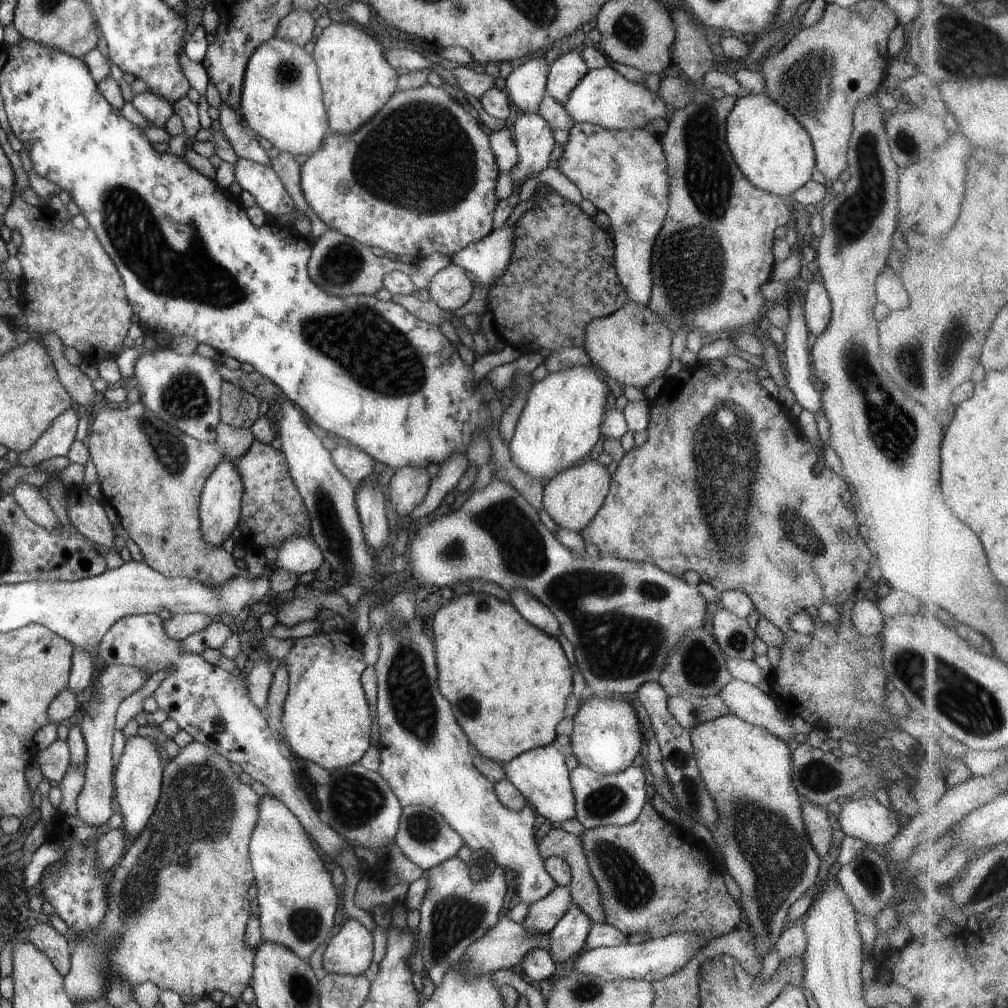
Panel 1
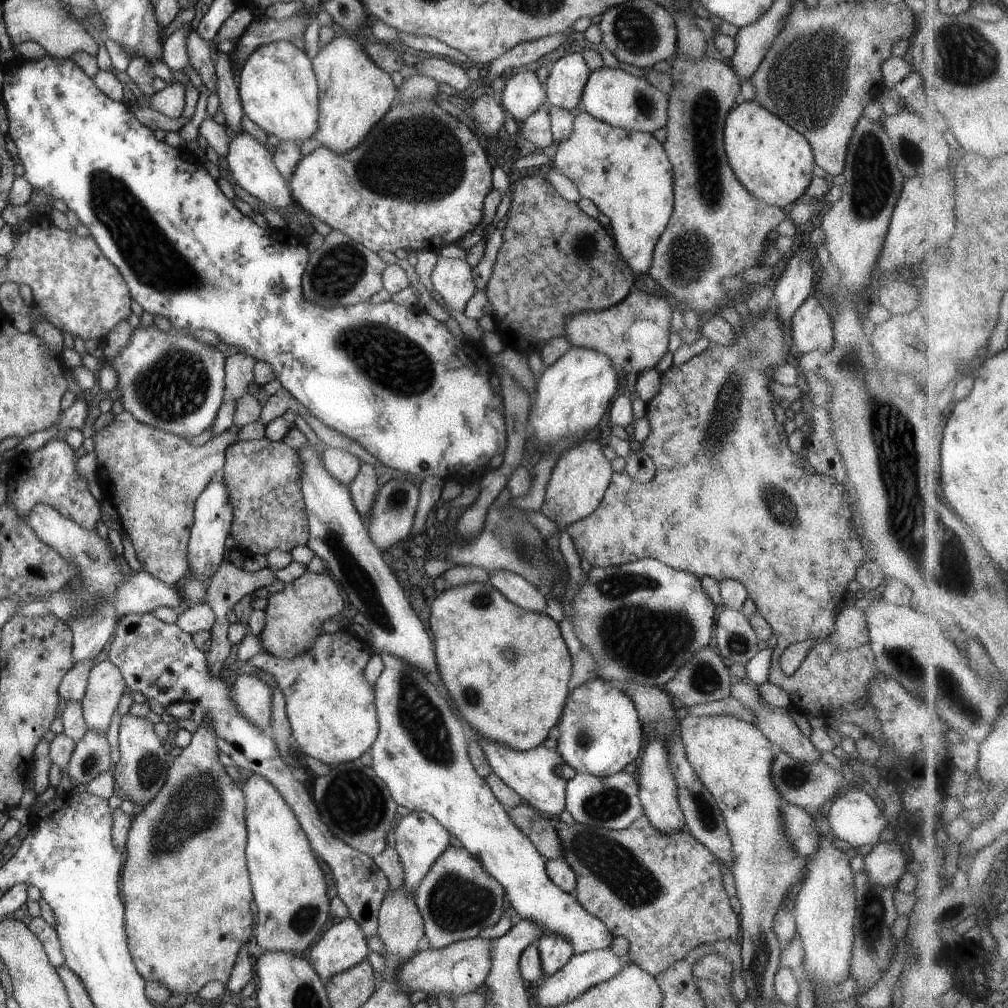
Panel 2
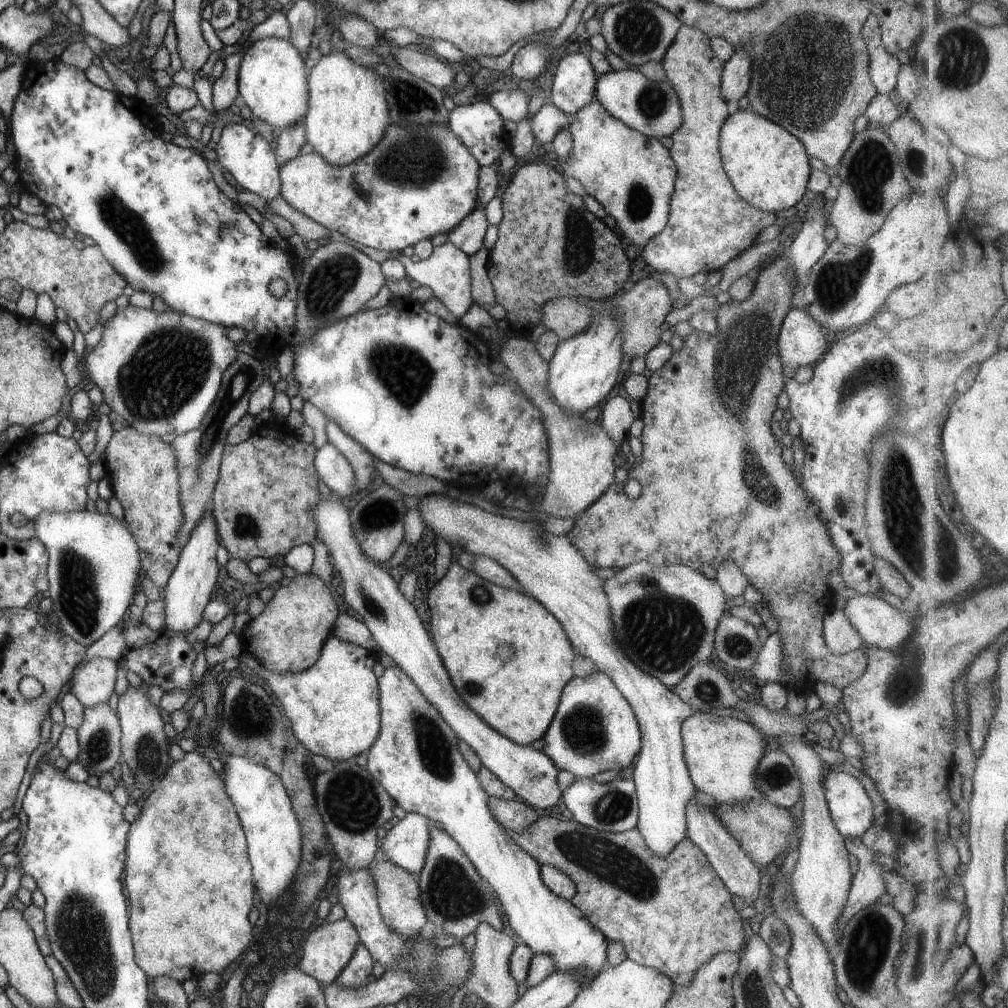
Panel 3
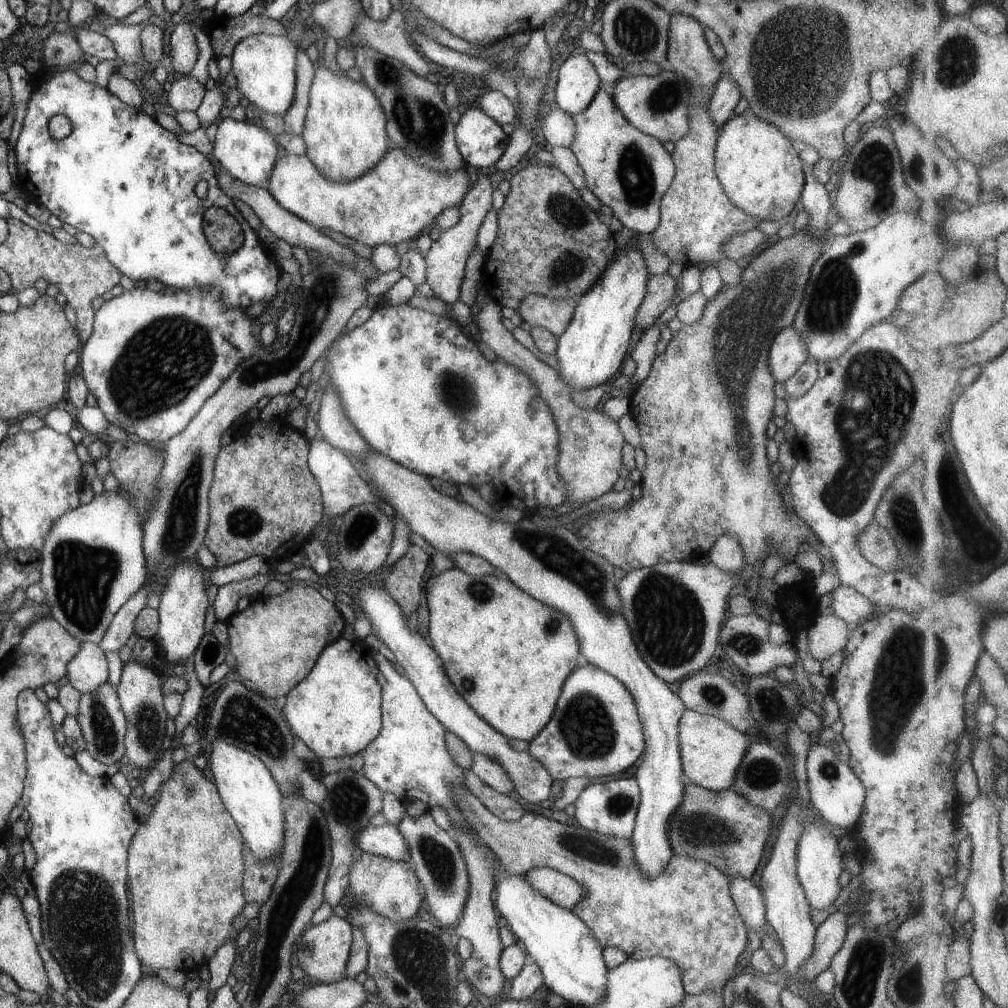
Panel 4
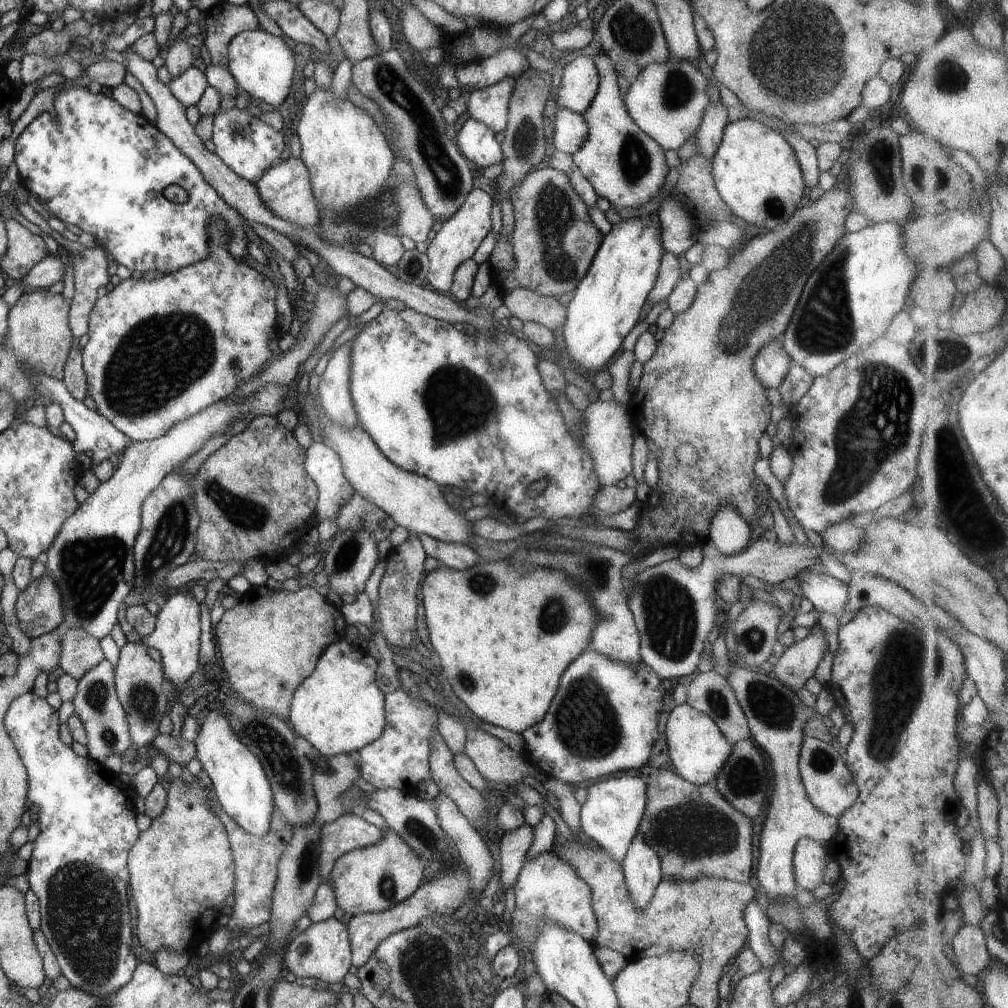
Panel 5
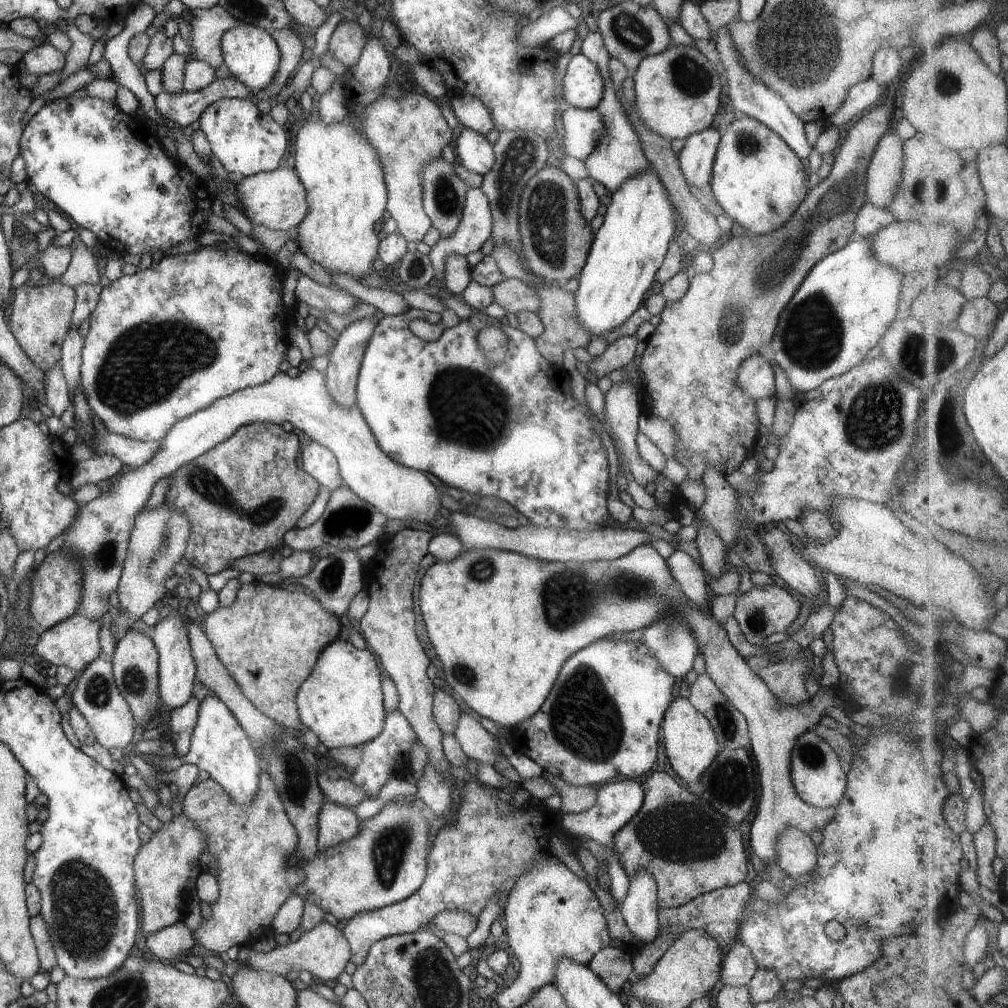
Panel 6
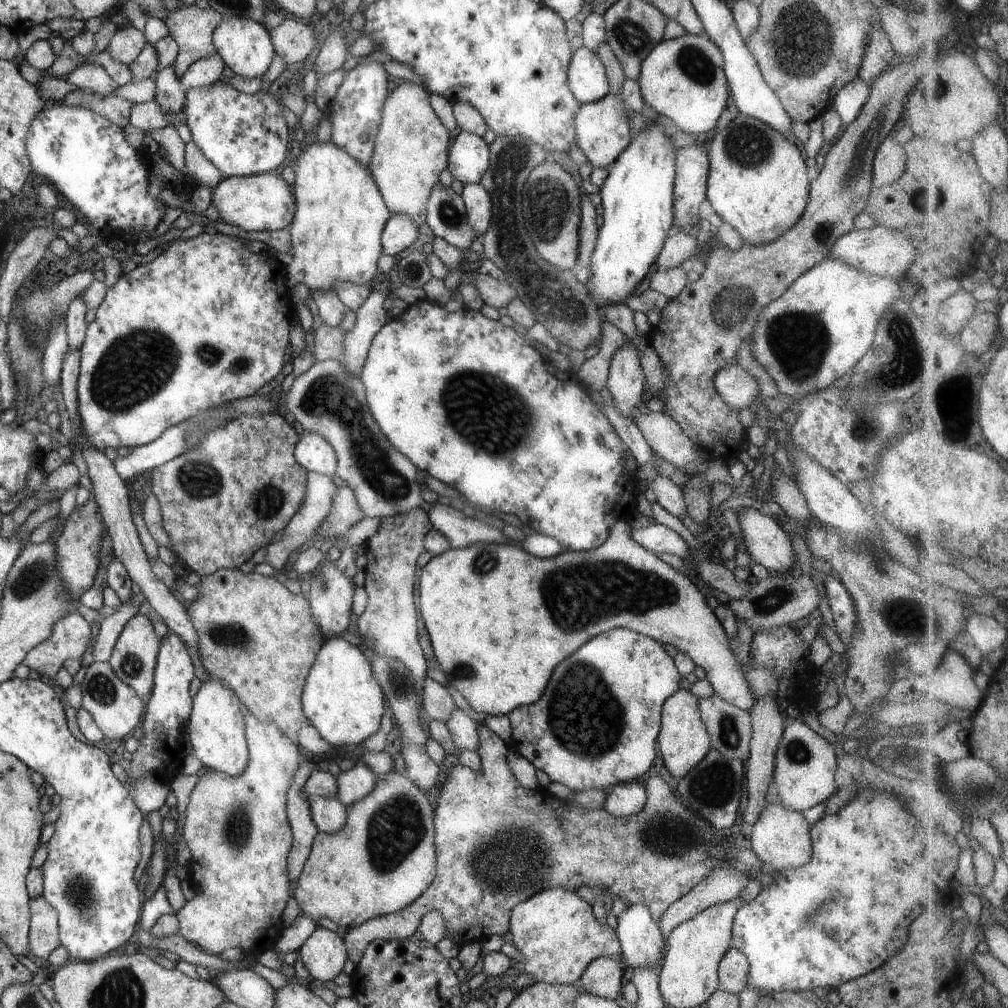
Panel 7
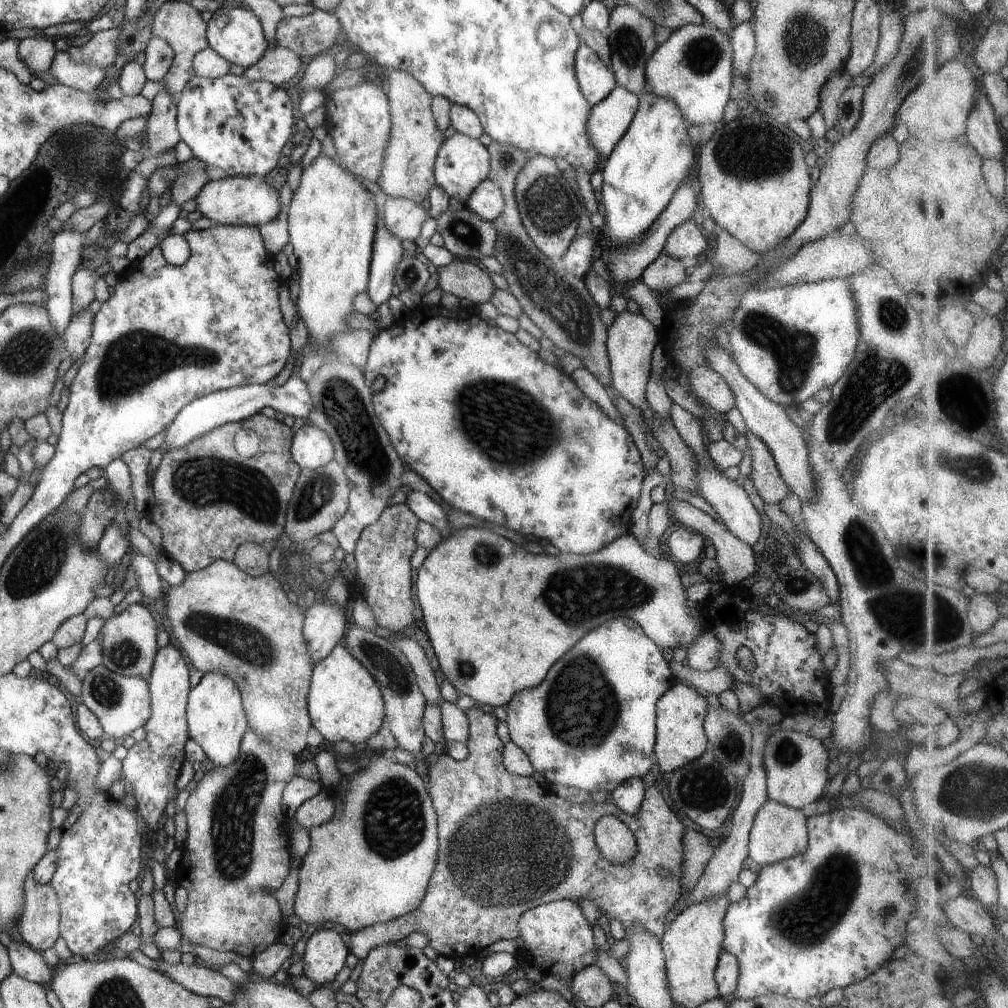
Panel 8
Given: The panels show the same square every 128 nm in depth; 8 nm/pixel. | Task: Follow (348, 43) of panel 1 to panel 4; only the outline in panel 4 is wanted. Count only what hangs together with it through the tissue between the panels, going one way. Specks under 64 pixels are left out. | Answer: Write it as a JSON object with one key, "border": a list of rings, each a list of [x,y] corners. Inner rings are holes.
{"border":[[[325,66],[314,70],[301,138],[307,149],[305,155],[311,160],[319,173],[332,181],[348,181],[363,175],[365,171],[372,168],[381,159],[381,156],[390,146],[385,126],[385,114],[378,99],[361,80],[354,82],[346,74],[331,72]]]}

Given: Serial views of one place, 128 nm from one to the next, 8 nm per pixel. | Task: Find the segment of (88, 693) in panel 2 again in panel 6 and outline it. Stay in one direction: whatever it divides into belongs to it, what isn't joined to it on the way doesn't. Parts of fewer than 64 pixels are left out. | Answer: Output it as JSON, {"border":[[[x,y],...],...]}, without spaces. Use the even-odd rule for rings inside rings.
{"border":[[[79,612],[73,613],[59,622],[49,626],[47,630],[39,633],[37,642],[33,644],[33,654],[43,658],[45,662],[53,666],[67,666],[73,672],[79,672],[85,668],[93,659],[101,654],[99,648],[99,637],[101,624],[96,621],[89,621]]]}

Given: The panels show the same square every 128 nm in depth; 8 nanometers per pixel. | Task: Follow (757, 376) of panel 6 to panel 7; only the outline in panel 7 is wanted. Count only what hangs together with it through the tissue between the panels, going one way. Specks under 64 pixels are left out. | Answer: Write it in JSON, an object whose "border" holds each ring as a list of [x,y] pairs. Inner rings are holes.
{"border":[[[738,365],[721,368],[713,378],[713,387],[722,402],[737,410],[747,409],[760,393],[753,376]]]}

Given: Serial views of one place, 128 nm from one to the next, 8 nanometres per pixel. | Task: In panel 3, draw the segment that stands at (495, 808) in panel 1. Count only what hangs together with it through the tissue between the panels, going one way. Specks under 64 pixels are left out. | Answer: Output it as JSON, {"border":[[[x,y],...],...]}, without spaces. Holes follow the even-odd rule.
{"border":[[[389,666],[383,670],[383,674],[376,679],[378,689],[378,704],[380,709],[380,732],[377,736],[373,745],[368,749],[367,754],[367,766],[366,770],[372,775],[374,780],[377,780],[382,785],[382,788],[389,794],[389,797],[394,801],[394,804],[403,809],[405,813],[416,813],[424,818],[427,818],[431,824],[437,822],[443,826],[444,832],[459,844],[459,847],[464,851],[464,854],[471,860],[473,866],[477,870],[477,873],[484,881],[489,882],[489,885],[493,888],[493,891],[497,894],[498,903],[507,915],[509,925],[515,931],[518,942],[526,945],[534,954],[545,954],[549,955],[554,963],[554,968],[557,970],[568,970],[572,967],[579,969],[584,974],[584,984],[582,988],[587,986],[590,980],[602,972],[605,967],[606,961],[606,948],[608,941],[604,938],[604,935],[600,933],[595,926],[592,926],[587,918],[569,901],[555,896],[551,890],[547,889],[547,886],[541,881],[540,878],[540,865],[534,860],[526,851],[523,851],[517,843],[511,839],[503,827],[497,822],[496,818],[492,816],[492,813],[488,810],[488,795],[479,780],[475,772],[470,770],[467,762],[463,759],[463,756],[458,750],[458,737],[453,733],[453,730],[445,723],[445,720],[439,715],[439,712],[432,706],[426,699],[425,696],[419,691],[419,688],[415,687],[415,684],[411,681],[411,678],[407,677],[407,674],[403,673],[397,666]]]}

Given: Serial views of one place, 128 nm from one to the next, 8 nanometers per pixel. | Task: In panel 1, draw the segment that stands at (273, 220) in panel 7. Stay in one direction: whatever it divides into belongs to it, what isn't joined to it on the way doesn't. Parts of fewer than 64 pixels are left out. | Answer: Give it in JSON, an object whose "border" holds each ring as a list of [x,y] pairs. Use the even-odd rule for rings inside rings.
{"border":[[[425,84],[421,88],[396,90],[387,98],[387,102],[355,132],[351,132],[351,134],[327,133],[321,140],[321,146],[299,166],[299,186],[301,186],[301,192],[303,192],[307,206],[329,229],[335,229],[337,232],[356,240],[359,244],[369,248],[376,247],[379,253],[391,252],[396,256],[421,258],[438,252],[450,257],[451,254],[455,254],[457,250],[461,250],[467,244],[483,238],[491,230],[491,224],[493,224],[491,218],[493,218],[493,210],[495,210],[498,202],[497,196],[495,196],[495,184],[499,171],[495,164],[495,158],[489,150],[488,135],[463,110],[460,101],[457,101],[453,95],[449,95],[442,87],[436,88]]]}

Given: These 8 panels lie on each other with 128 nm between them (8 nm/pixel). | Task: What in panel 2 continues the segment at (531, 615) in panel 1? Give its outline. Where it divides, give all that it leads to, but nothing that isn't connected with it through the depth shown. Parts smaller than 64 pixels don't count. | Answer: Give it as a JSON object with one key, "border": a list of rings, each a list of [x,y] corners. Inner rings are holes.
{"border":[[[497,570],[487,573],[487,576],[489,576],[488,583],[521,610],[546,614],[547,604],[544,595],[519,574]]]}

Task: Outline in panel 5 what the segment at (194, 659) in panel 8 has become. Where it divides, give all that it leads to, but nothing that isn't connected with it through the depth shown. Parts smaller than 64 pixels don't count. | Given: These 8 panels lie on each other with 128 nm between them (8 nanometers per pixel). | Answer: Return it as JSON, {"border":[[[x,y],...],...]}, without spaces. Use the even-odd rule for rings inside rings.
{"border":[[[267,583],[265,585],[250,586],[249,589],[240,596],[240,599],[235,602],[231,609],[225,609],[221,620],[217,626],[214,627],[214,638],[219,648],[219,658],[221,663],[219,666],[222,668],[225,687],[234,691],[242,700],[250,703],[255,709],[265,710],[273,715],[277,715],[283,719],[286,718],[288,707],[294,694],[295,688],[313,671],[321,652],[334,641],[344,638],[346,623],[340,614],[339,607],[331,604],[325,597],[321,597],[313,588],[301,585],[300,590],[297,592],[287,592],[280,588]]]}

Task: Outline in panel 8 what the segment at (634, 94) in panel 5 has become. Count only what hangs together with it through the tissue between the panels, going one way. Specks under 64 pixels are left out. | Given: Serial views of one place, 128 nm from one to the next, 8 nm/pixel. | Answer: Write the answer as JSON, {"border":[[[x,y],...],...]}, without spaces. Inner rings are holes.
{"border":[[[685,24],[671,31],[668,38],[655,47],[645,62],[647,90],[655,96],[673,100],[681,118],[688,125],[721,125],[723,106],[734,94],[732,88],[732,46],[727,32],[709,24]]]}

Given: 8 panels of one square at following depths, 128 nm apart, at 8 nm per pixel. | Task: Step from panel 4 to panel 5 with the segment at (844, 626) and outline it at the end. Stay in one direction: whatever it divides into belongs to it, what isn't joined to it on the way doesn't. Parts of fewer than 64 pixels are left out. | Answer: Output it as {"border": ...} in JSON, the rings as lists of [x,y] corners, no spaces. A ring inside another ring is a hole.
{"border":[[[818,624],[808,630],[803,640],[785,648],[781,656],[773,662],[776,678],[795,692],[804,688],[805,682],[814,674],[814,669],[828,650],[825,632]]]}

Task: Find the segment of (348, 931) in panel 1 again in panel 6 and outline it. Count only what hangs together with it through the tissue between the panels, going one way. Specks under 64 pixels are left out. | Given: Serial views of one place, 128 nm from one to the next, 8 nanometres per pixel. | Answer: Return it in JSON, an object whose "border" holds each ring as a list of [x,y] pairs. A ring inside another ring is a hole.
{"border":[[[321,921],[311,930],[300,934],[297,940],[289,941],[285,946],[277,946],[277,948],[275,947],[266,953],[249,950],[247,960],[243,960],[243,968],[265,971],[284,977],[291,970],[297,973],[305,970],[305,972],[312,974],[314,980],[318,982],[322,980],[323,982],[330,982],[343,972],[343,966],[349,962],[350,954],[350,946],[343,933],[326,921]]]}

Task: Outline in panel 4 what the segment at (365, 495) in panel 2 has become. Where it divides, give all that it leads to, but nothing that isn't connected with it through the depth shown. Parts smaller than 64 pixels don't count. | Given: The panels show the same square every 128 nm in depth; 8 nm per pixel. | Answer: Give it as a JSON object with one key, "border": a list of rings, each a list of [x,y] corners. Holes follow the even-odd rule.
{"border":[[[328,384],[315,415],[318,438],[341,450],[351,459],[365,459],[368,445],[343,415],[338,397]]]}

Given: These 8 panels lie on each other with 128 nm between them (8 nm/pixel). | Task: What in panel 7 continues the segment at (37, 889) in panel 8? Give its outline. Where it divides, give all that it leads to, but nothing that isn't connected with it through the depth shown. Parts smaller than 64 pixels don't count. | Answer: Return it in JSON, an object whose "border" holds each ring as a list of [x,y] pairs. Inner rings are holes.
{"border":[[[41,897],[30,900],[30,930],[28,945],[31,955],[35,958],[46,960],[57,948],[58,929],[56,913],[48,906],[48,903]]]}

